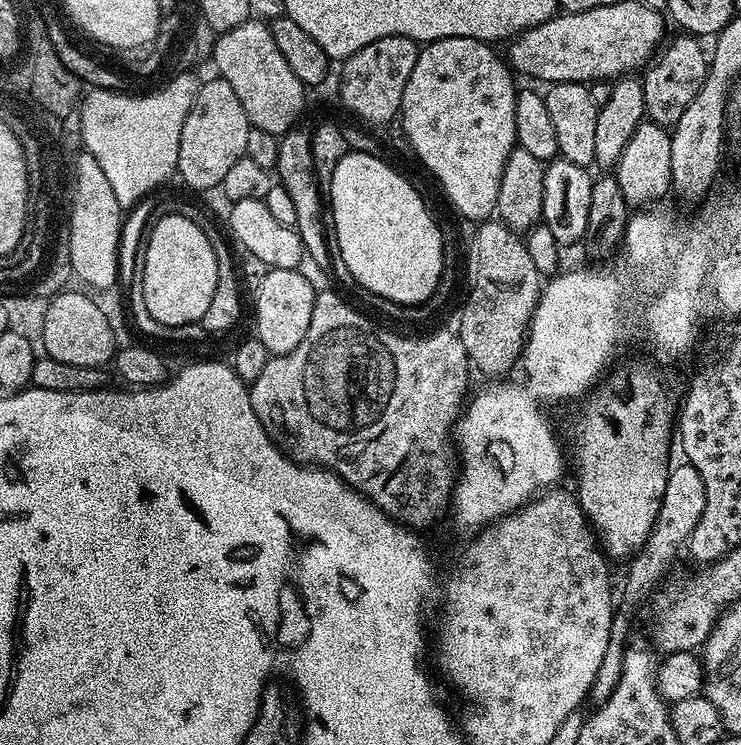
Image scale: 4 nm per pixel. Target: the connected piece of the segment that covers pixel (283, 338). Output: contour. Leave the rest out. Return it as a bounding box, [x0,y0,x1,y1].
[255,268,317,356]

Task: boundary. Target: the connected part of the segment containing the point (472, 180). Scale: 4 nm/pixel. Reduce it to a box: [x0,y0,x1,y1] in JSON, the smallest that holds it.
[398,36,518,222]

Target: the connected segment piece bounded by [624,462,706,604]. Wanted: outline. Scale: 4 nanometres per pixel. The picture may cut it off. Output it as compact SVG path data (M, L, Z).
M675 463L669 469L666 489L663 490L662 506L659 507L659 514L647 542L627 565L629 568L624 580L624 600L628 604L638 604L644 598L646 600L651 597L669 570L679 548L681 551L685 541L692 535L693 528L699 522L702 510L705 509L706 490L702 476L692 464L679 463L678 465Z

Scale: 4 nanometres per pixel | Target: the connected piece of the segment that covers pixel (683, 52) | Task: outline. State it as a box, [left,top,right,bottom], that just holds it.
[642,34,710,129]

